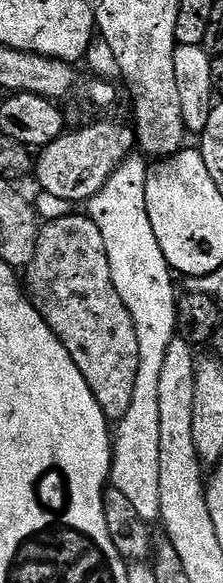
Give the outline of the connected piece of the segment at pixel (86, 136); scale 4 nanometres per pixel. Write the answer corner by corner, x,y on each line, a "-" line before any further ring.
90,123
79,131
70,129
37,152
32,175
34,179
38,178
37,186
41,190
75,205
86,205
96,193
100,193
100,189
104,189
112,173
116,173
119,165
131,154
135,143
134,131
118,123

